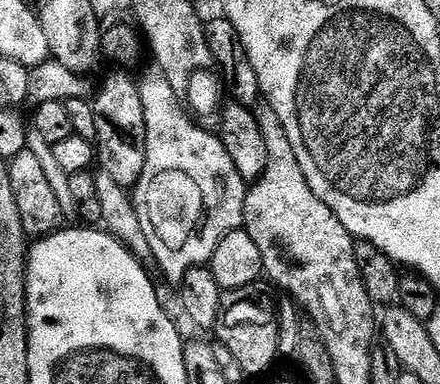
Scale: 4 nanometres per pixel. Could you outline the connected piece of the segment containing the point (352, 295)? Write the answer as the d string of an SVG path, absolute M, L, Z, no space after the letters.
M259 103L253 112L265 139L267 162L263 173L247 190L243 228L257 243L257 251L261 251L264 274L271 276L272 283L280 285L306 316L311 316L315 333L323 329L318 340L327 337L327 333L331 337L377 333L377 309L366 293L354 259L356 242L334 211L309 187L277 111Z

